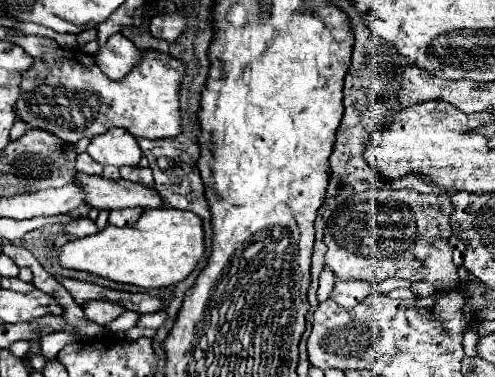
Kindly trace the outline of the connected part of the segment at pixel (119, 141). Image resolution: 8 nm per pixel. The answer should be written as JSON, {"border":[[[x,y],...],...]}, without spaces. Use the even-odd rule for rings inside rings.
{"border":[[[112,128],[100,136],[94,136],[86,150],[98,164],[106,166],[138,166],[142,150],[134,136],[128,136],[124,128]]]}

